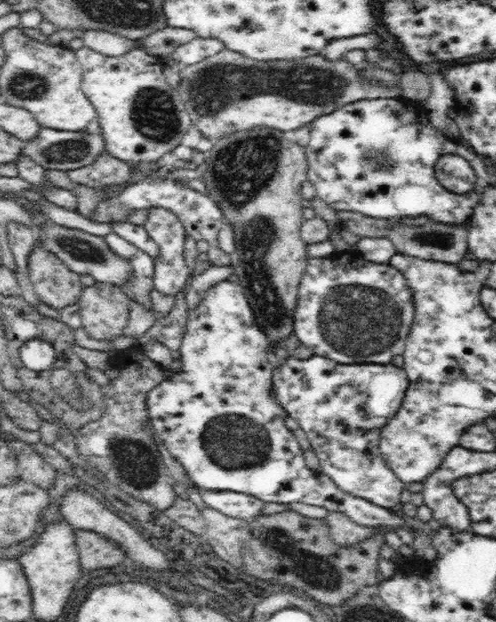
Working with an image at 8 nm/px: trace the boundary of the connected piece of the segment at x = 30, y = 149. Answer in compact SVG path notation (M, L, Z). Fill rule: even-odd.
M42 127L33 140L27 141L27 146L22 149L21 154L33 159L46 170L75 170L93 164L97 157L103 154L108 155L105 137L101 133L69 132Z

